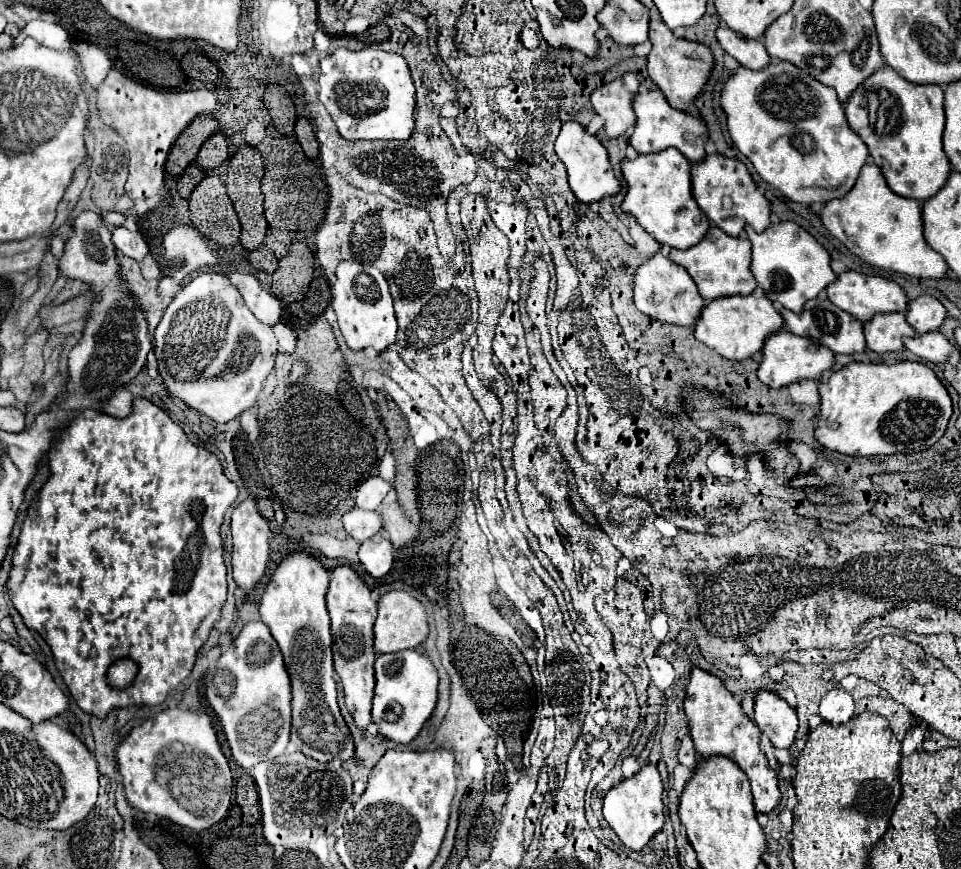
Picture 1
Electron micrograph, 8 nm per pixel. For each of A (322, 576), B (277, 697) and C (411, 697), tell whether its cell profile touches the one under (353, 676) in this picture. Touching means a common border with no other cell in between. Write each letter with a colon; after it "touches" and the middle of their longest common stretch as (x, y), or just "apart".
A: touches (325, 604)
B: apart
C: touches (374, 688)

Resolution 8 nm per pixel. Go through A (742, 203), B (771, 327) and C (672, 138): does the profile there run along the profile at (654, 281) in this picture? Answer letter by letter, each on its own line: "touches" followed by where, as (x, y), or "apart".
A: apart
B: touches (700, 315)
C: apart

